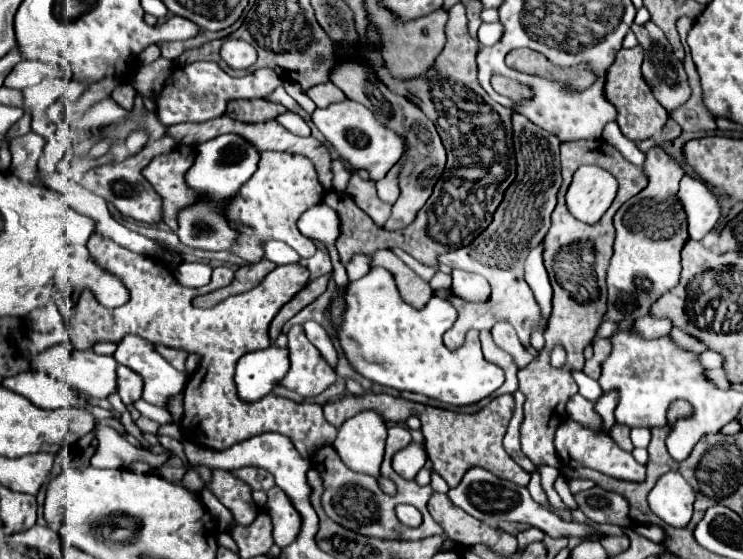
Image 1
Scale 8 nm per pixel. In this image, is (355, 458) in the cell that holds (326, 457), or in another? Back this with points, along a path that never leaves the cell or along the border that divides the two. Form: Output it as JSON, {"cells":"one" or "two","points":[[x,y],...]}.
{"cells":"two","points":[[332,445],[335,452],[341,457],[341,460],[351,470],[377,477]]}

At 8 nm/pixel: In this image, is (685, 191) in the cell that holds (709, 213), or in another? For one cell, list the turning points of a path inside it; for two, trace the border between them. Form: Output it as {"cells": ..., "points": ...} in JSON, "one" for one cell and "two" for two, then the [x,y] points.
{"cells":"one","points":[[700,202]]}

